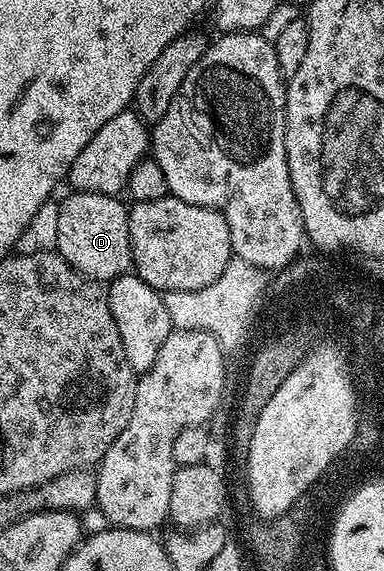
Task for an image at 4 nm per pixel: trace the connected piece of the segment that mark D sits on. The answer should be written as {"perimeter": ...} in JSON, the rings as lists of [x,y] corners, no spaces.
{"perimeter":[[[73,191],[66,199],[60,200],[59,237],[57,238],[57,254],[64,257],[70,265],[88,279],[112,281],[121,275],[130,274],[133,265],[131,253],[131,233],[129,232],[129,207],[121,204],[120,198],[86,191]]]}

